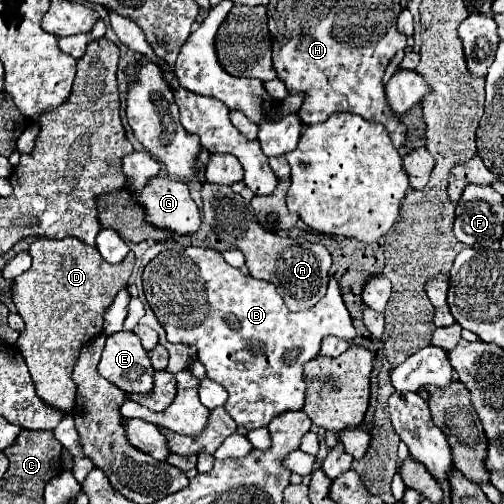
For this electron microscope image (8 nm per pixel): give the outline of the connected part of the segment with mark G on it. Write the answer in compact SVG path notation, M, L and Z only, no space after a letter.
M152 177L144 189L134 189L130 183L126 183L126 189L130 191L132 199L144 207L146 211L146 223L158 227L158 229L168 229L176 235L194 235L200 229L200 209L198 205L192 201L186 183L170 179L170 177Z

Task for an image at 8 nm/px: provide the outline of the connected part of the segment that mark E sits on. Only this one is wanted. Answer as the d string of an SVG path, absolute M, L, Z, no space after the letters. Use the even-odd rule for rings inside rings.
M132 331L112 333L106 339L102 359L98 363L98 373L112 385L128 393L150 393L152 373L148 353L140 339Z

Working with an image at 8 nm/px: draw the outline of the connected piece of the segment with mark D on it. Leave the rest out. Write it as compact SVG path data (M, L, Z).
M40 237L30 245L28 253L32 255L32 267L18 275L12 285L16 311L26 325L16 347L30 369L38 397L50 407L68 413L76 403L72 369L78 361L80 349L102 333L104 311L114 301L116 293L126 287L134 267L134 253L130 251L118 265L110 265L100 259L96 247L80 243L76 237Z

